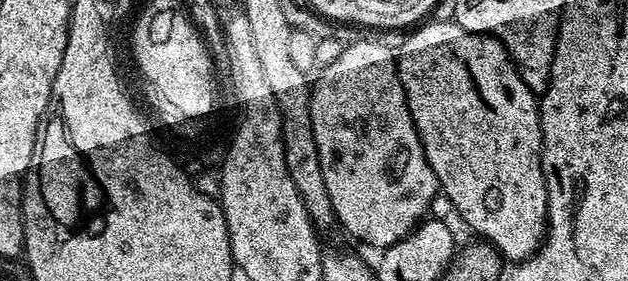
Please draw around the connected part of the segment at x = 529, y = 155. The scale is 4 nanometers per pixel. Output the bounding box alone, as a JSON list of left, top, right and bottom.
[396,20,549,264]

